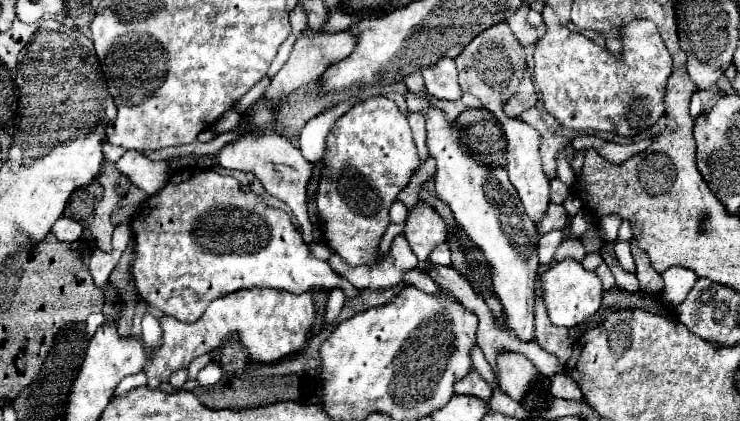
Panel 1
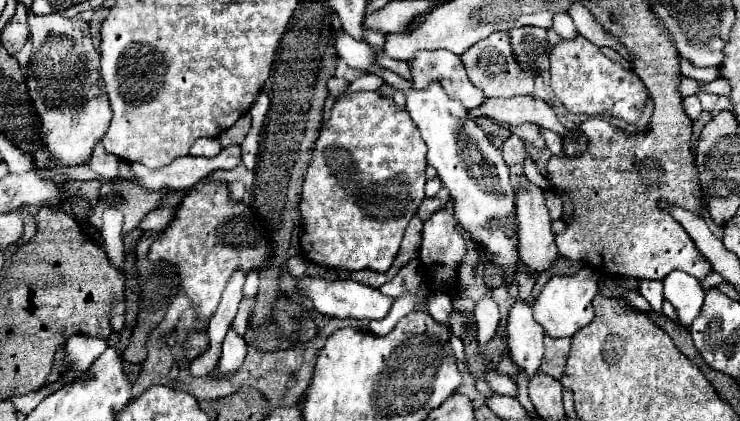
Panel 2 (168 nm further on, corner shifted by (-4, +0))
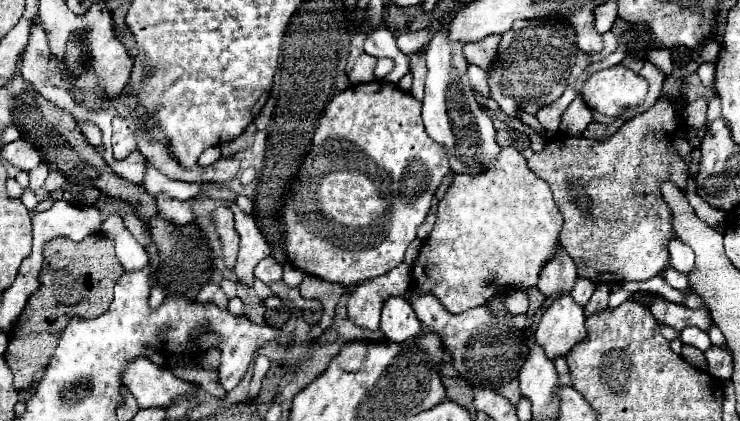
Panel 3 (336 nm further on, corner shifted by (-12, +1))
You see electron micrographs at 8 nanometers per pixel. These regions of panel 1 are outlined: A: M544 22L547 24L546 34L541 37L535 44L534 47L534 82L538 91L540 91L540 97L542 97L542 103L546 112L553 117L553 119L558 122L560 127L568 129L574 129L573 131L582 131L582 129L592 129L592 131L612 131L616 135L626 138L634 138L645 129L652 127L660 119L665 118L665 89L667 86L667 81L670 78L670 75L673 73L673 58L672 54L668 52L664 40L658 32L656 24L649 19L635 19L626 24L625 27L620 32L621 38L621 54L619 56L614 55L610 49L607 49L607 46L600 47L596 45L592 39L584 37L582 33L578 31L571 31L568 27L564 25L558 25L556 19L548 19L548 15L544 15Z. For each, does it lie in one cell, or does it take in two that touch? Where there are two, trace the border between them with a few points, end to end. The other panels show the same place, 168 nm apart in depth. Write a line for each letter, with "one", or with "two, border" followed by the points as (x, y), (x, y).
A: one

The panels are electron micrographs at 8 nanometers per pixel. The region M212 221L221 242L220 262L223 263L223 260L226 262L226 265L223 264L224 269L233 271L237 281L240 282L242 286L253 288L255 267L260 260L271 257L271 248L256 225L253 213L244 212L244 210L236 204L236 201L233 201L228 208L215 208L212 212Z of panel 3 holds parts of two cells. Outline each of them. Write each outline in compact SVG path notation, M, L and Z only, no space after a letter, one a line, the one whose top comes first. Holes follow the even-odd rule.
M236 201L229 206L235 218L239 235L239 249L233 272L237 281L246 288L253 288L254 269L260 260L271 257L271 248L256 225L253 213L244 212Z
M218 207L212 212L212 221L221 242L220 262L224 269L233 271L236 265L237 253L239 249L239 235L235 227L235 218L232 210L228 207Z

